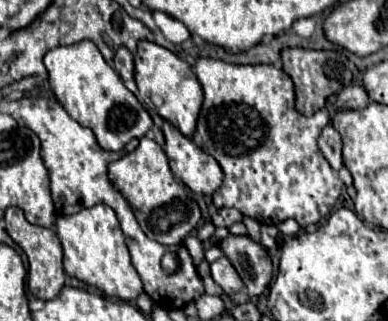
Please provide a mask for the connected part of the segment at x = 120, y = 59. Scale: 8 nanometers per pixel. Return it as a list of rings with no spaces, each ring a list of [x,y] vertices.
[[[119,47],[115,51],[115,59],[113,61],[115,61],[115,71],[121,75],[123,81],[133,79],[133,55],[131,55],[129,49]]]

